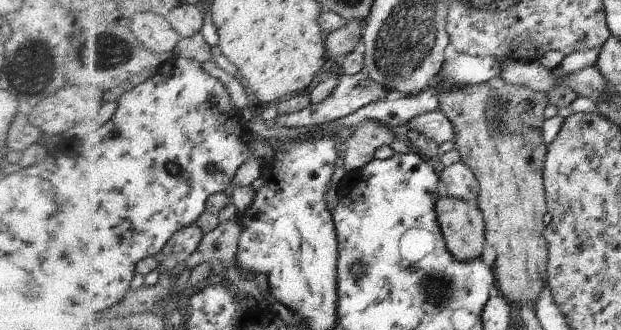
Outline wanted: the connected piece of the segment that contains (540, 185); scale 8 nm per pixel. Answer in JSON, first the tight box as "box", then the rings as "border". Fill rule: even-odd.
{"box":[438,83,549,311],"border":[[[481,83],[478,85],[471,85],[468,87],[459,87],[458,89],[438,89],[439,93],[439,110],[443,111],[443,114],[451,121],[455,131],[455,149],[460,154],[459,162],[466,164],[476,176],[478,180],[480,189],[478,194],[477,206],[480,207],[482,213],[485,215],[485,220],[487,222],[487,242],[491,245],[491,248],[496,252],[496,260],[494,266],[494,276],[496,277],[498,288],[500,289],[500,294],[507,300],[515,304],[521,304],[521,306],[527,306],[531,310],[535,311],[536,301],[540,298],[540,294],[544,290],[544,287],[548,284],[548,261],[549,261],[549,246],[547,238],[545,238],[545,230],[547,226],[543,222],[545,214],[548,212],[547,203],[547,191],[544,187],[544,165],[546,156],[548,154],[547,142],[544,138],[543,123],[545,121],[543,117],[543,110],[549,104],[549,99],[547,93],[544,91],[536,92],[531,90],[528,86],[510,86],[506,84],[504,88],[491,89],[489,88],[489,83]],[[493,103],[497,103],[500,106],[500,111],[502,112],[502,118],[500,119],[500,124],[491,123],[488,120],[488,110],[492,107]]]}

